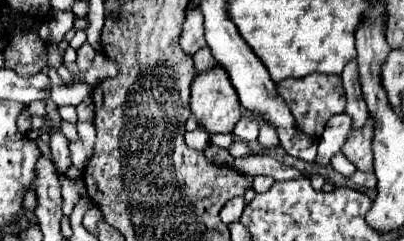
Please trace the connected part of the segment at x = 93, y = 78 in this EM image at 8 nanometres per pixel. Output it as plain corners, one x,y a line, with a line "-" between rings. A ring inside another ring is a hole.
99,52
95,58
93,58
93,64
89,66
87,72
77,72
73,76
73,82
71,84
77,84
77,82
83,82
91,88
95,88
99,82
107,80
107,78
113,78
119,74
119,66
115,60
109,60
103,52

